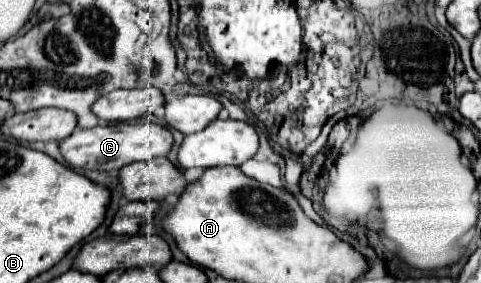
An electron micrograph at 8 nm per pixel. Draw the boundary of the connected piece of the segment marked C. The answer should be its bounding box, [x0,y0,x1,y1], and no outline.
[60,122,174,172]

